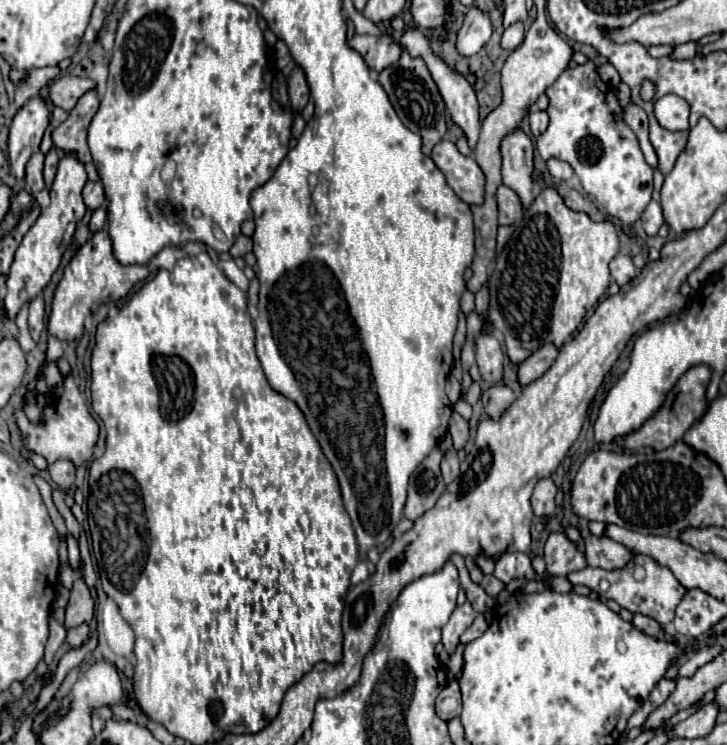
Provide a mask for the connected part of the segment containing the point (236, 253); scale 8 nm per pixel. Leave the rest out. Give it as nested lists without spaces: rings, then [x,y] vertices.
[[[240,234],[230,249],[233,258],[242,257],[253,249],[252,238]]]

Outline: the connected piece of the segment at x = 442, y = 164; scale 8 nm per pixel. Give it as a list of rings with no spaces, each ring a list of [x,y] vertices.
[[[441,140],[433,146],[431,158],[463,202],[481,204],[485,196],[485,176],[473,156],[463,156],[453,142]]]

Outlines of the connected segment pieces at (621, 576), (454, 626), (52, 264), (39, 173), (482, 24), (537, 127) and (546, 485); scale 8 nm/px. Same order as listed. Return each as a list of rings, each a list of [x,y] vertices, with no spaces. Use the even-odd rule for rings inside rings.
[[[635,554],[631,558],[631,562],[621,570],[603,570],[603,568],[587,566],[583,570],[571,572],[567,578],[571,584],[583,584],[583,586],[591,588],[593,592],[599,592],[599,582],[607,580],[609,590],[605,592],[605,598],[615,600],[621,608],[625,608],[633,614],[645,614],[645,616],[657,620],[659,624],[669,624],[673,620],[675,608],[687,592],[687,588],[679,584],[679,580],[673,576],[673,572],[669,568],[657,564],[651,556],[643,556],[643,554]]]
[[[465,602],[463,606],[455,608],[455,612],[449,618],[449,622],[443,626],[443,638],[441,638],[441,642],[443,642],[443,646],[445,646],[445,650],[449,654],[455,652],[455,648],[459,644],[459,636],[471,626],[475,616],[477,616],[477,612],[471,608],[469,602]]]
[[[65,156],[59,162],[59,170],[57,170],[57,176],[55,176],[51,192],[49,192],[49,196],[51,196],[49,206],[39,214],[37,222],[23,236],[23,242],[19,244],[19,248],[15,252],[15,260],[11,264],[11,272],[7,278],[7,294],[3,298],[3,308],[5,308],[7,318],[15,320],[19,310],[25,304],[29,304],[39,292],[43,292],[43,288],[51,282],[53,272],[61,264],[63,252],[67,250],[67,246],[75,234],[77,222],[85,216],[87,208],[81,198],[81,190],[83,190],[85,182],[87,182],[87,172],[85,172],[83,164],[75,156]]]
[[[35,152],[25,166],[25,184],[31,192],[43,190],[43,152]]]
[[[471,6],[465,14],[465,22],[457,32],[457,50],[463,56],[477,54],[491,38],[491,18],[487,12]]]
[[[537,110],[529,114],[529,122],[531,122],[531,132],[533,136],[539,136],[541,132],[545,132],[547,124],[549,124],[549,116],[545,110]]]
[[[551,478],[537,482],[533,496],[531,496],[533,514],[537,518],[545,518],[545,516],[551,516],[555,512],[555,494],[557,494],[557,486],[553,484]]]

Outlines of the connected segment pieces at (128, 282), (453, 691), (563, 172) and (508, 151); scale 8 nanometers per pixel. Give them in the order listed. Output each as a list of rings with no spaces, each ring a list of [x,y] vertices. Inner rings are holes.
[[[99,230],[91,236],[91,240],[79,248],[79,252],[71,258],[71,262],[65,266],[63,280],[59,282],[51,306],[51,316],[47,330],[51,336],[59,338],[61,342],[79,340],[83,336],[83,322],[91,314],[93,304],[105,304],[111,300],[125,298],[129,290],[143,278],[147,278],[145,266],[121,266],[113,252],[111,252],[111,240],[107,230]]]
[[[453,680],[437,696],[437,716],[441,716],[441,720],[451,720],[459,714],[461,714],[461,690]]]
[[[549,158],[547,160],[547,172],[551,174],[551,178],[555,182],[565,182],[573,176],[573,168],[567,162],[561,162],[557,158]]]
[[[517,130],[501,142],[503,154],[503,184],[511,188],[519,200],[523,210],[533,202],[533,142]]]

